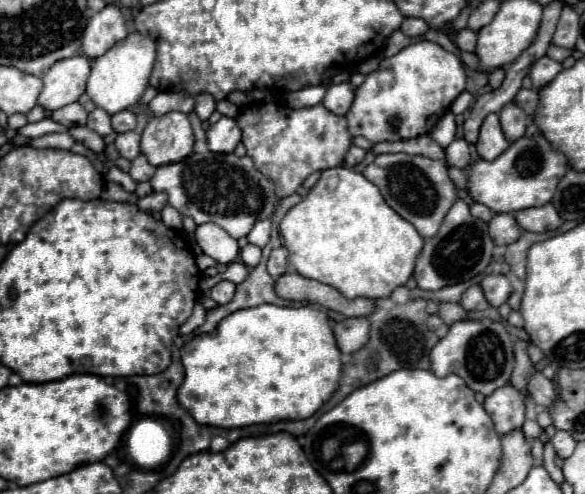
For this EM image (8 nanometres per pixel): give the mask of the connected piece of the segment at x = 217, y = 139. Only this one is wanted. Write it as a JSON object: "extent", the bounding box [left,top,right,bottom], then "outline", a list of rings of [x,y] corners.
{"extent":[206,118,242,154],"outline":[[[220,118],[216,124],[210,126],[210,130],[206,132],[208,138],[208,148],[212,152],[220,152],[220,154],[230,154],[234,152],[234,148],[238,146],[242,136],[242,130],[238,128],[234,118]]]}

